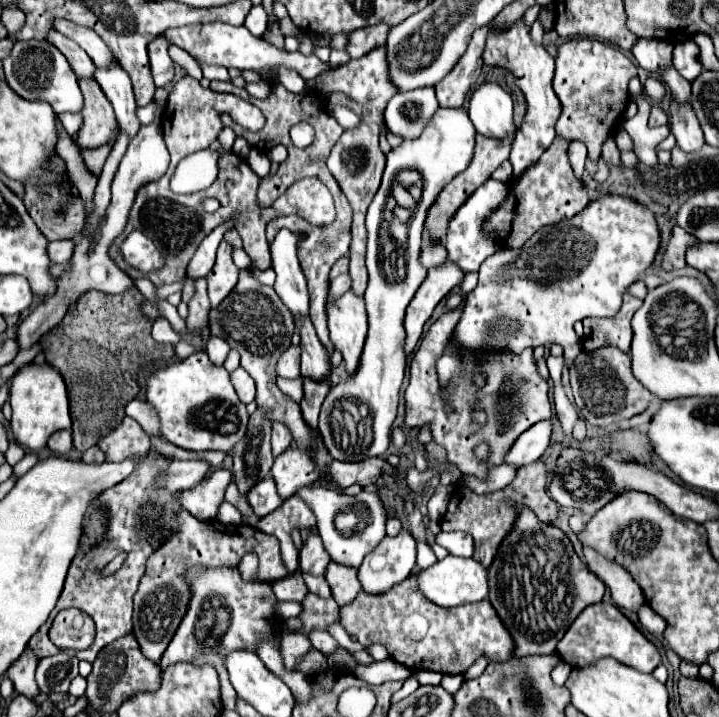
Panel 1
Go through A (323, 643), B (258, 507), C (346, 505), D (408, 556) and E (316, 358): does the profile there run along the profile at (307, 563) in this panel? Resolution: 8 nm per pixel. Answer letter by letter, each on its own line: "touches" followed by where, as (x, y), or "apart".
A: apart
B: apart
C: touches (323, 546)
D: apart
E: apart

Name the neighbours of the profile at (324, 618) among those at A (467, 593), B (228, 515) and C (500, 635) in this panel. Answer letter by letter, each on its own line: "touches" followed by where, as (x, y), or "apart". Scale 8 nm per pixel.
A: apart
B: apart
C: touches (339, 614)

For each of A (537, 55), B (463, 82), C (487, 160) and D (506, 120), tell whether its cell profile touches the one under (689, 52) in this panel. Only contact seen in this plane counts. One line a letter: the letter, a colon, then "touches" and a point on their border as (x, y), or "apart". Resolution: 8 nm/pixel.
A: apart
B: apart
C: apart
D: apart

